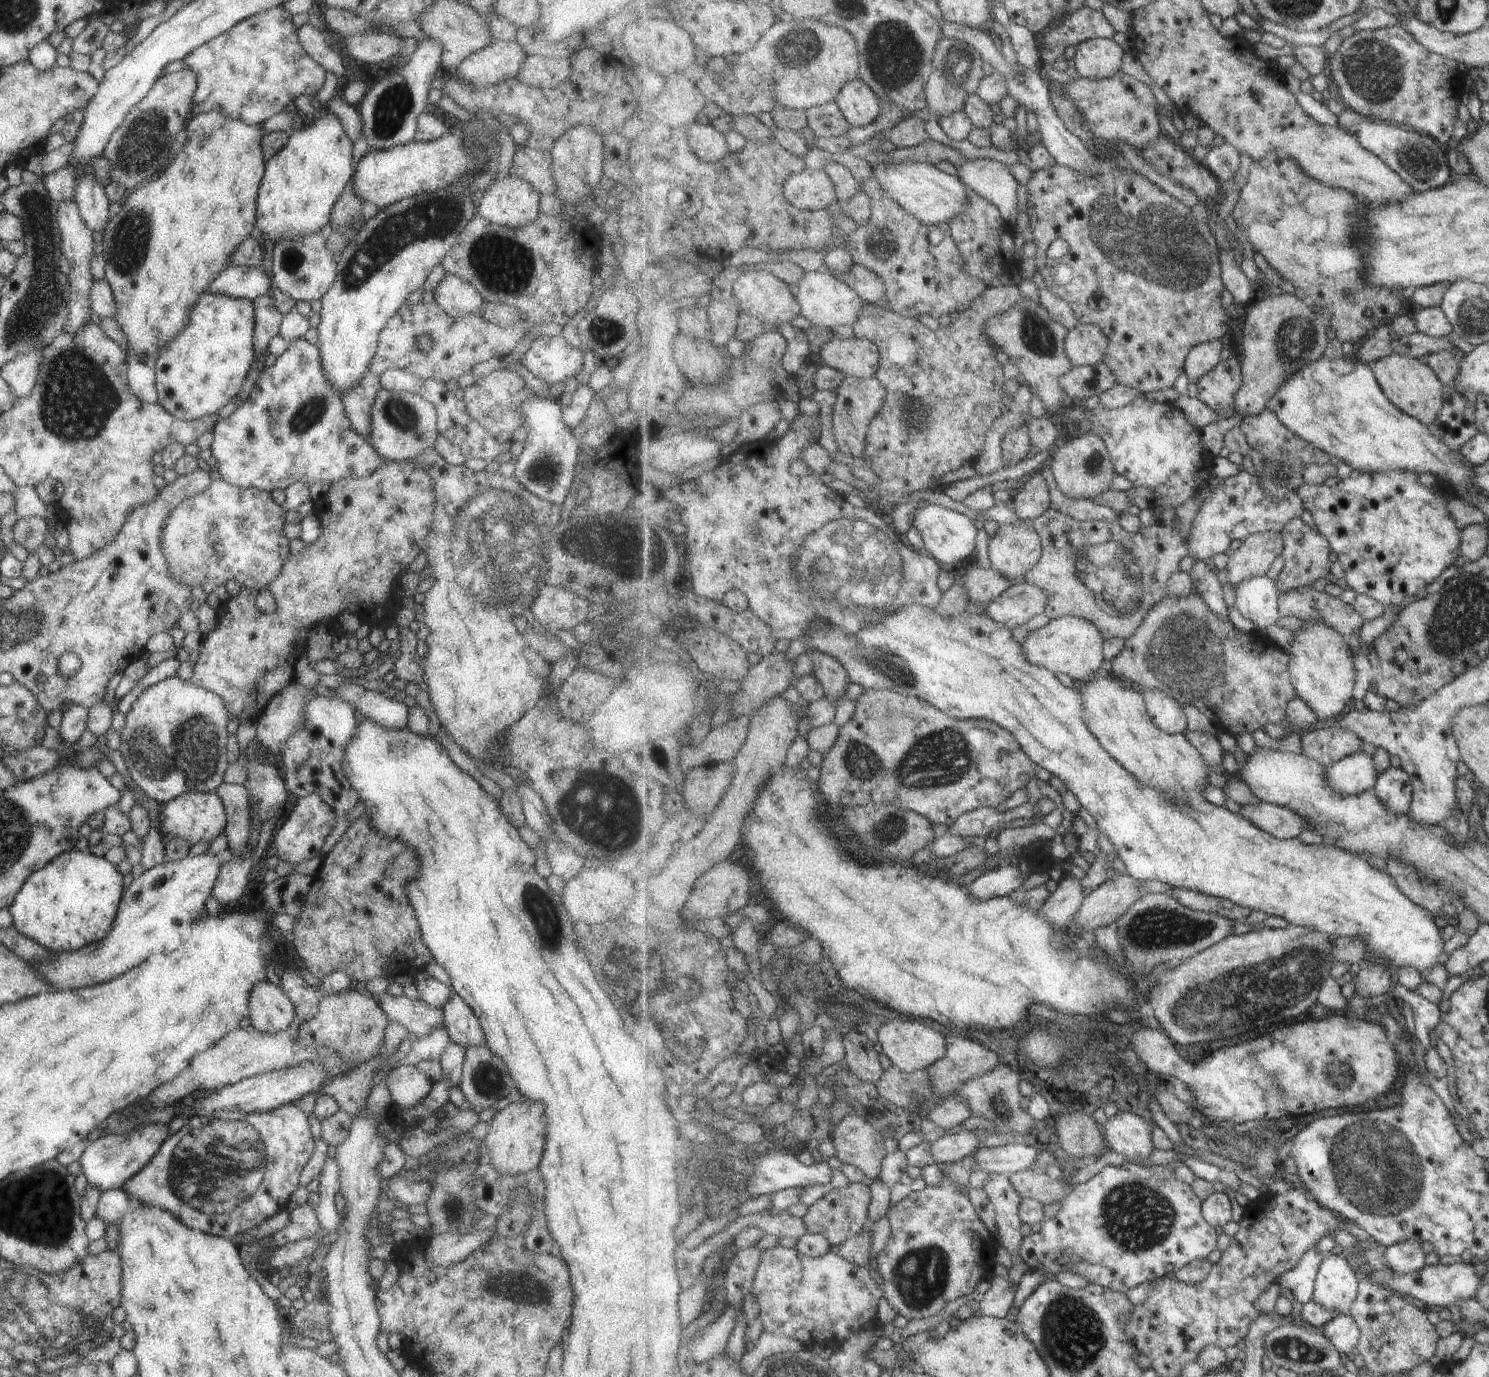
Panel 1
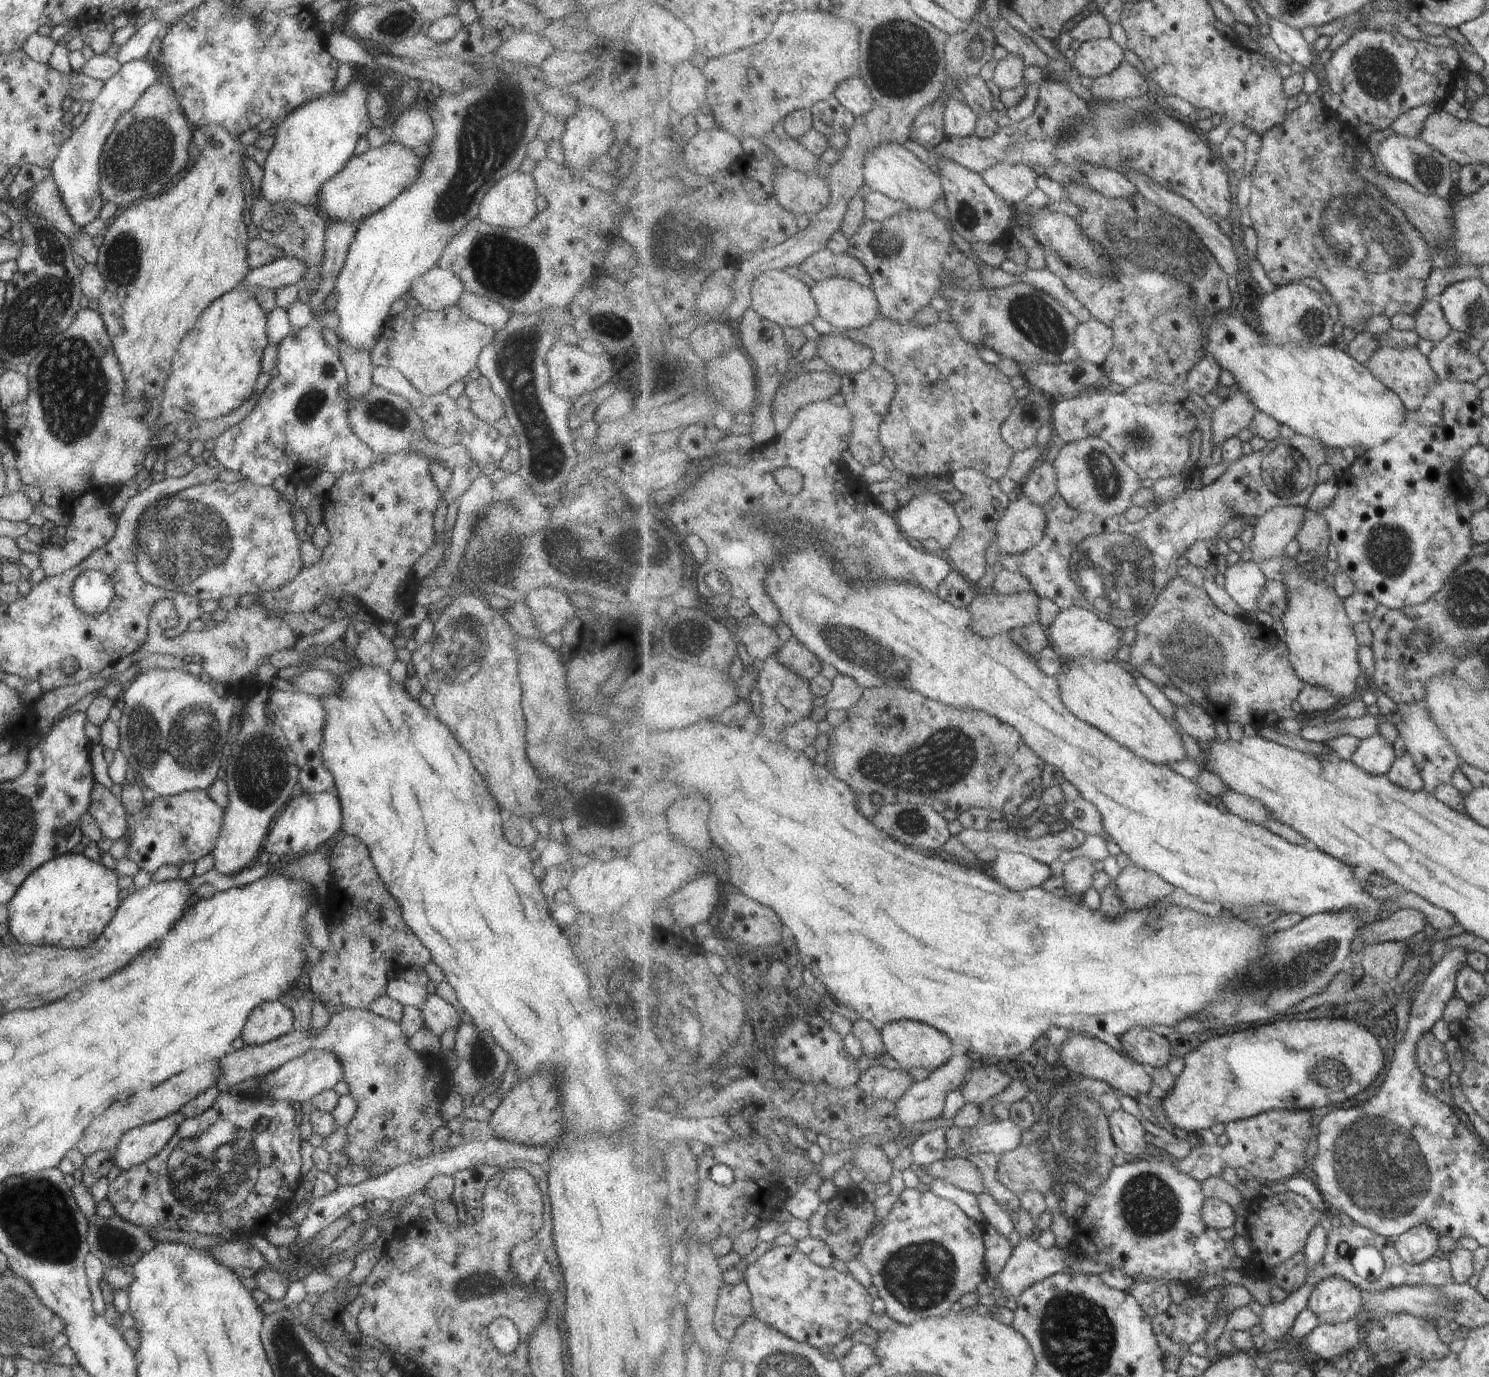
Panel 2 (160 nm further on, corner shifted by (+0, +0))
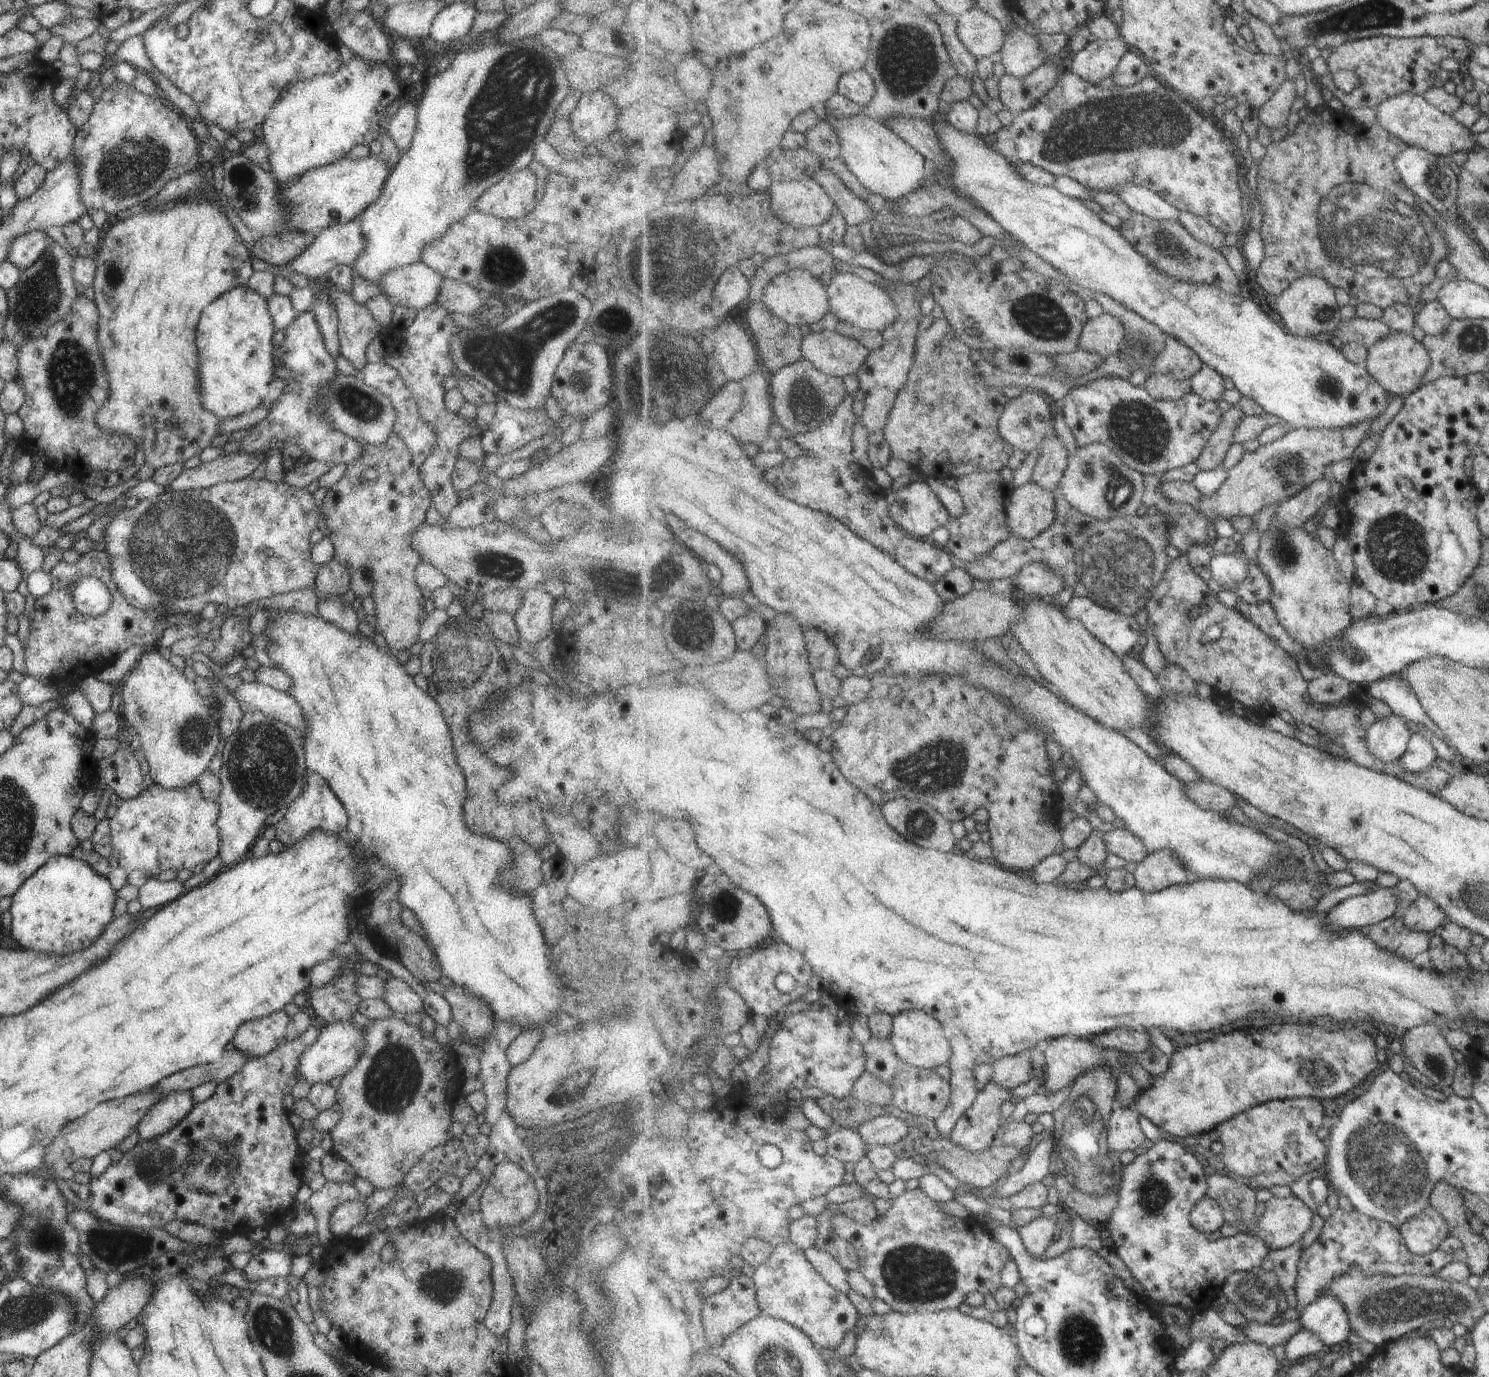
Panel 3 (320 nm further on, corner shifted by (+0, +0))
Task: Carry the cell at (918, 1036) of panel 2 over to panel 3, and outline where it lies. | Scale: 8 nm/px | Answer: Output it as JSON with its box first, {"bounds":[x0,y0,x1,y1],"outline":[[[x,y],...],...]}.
{"bounds":[892,1012,952,1069],"outline":[[[904,1012],[892,1018],[892,1044],[896,1046],[896,1056],[904,1062],[922,1069],[937,1069],[950,1065],[952,1060],[952,1042],[948,1039],[947,1030],[934,1016],[926,1012]]]}

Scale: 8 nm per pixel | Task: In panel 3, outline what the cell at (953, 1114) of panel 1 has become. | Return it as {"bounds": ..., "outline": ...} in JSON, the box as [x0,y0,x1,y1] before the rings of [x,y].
{"bounds":[992,1054,1041,1091],"outline":[[[1025,1054],[1005,1057],[994,1062],[993,1066],[992,1082],[1000,1084],[1000,1088],[1010,1091],[1016,1090],[1022,1084],[1028,1084],[1030,1080],[1034,1080],[1041,1073],[1041,1071],[1036,1071],[1032,1060]]]}

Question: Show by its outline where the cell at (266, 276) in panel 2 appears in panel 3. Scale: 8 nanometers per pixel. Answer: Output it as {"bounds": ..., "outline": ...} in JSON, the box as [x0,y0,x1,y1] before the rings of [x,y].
{"bounds":[282,219,364,280],"outline":[[[353,219],[345,224],[334,224],[317,232],[312,244],[302,254],[298,254],[294,260],[282,266],[285,270],[284,276],[288,276],[288,271],[293,271],[306,276],[308,280],[318,280],[328,275],[338,265],[351,266],[362,250],[364,250],[364,234],[362,234],[361,219]]]}

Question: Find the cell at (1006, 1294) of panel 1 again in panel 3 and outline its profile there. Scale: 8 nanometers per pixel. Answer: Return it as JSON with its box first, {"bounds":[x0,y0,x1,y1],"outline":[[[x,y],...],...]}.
{"bounds":[1019,1216,1061,1261],"outline":[[[1044,1216],[1029,1226],[1019,1228],[1026,1252],[1032,1261],[1041,1261],[1042,1256],[1044,1261],[1048,1248],[1061,1235],[1061,1220],[1061,1217]]]}

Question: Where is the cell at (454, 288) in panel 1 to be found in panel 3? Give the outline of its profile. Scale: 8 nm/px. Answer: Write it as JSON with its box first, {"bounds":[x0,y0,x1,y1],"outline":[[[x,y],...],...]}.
{"bounds":[380,261,444,311],"outline":[[[421,261],[396,268],[382,278],[380,288],[394,304],[420,311],[438,298],[444,278]]]}

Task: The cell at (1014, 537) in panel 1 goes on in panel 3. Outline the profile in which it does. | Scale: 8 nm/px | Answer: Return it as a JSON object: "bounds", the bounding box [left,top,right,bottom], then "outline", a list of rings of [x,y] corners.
{"bounds":[1007,482,1058,540],"outline":[[[1036,482],[1015,488],[1007,512],[1012,534],[1034,540],[1051,530],[1058,520],[1055,492],[1040,488]]]}

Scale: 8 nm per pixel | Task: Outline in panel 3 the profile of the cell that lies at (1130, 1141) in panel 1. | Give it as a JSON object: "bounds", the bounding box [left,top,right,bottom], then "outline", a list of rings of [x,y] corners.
{"bounds":[1106,1107,1150,1153],"outline":[[[1116,1107],[1111,1117],[1109,1132],[1106,1134],[1110,1147],[1116,1153],[1134,1152],[1150,1145],[1138,1117],[1134,1108],[1132,1110],[1131,1107]]]}

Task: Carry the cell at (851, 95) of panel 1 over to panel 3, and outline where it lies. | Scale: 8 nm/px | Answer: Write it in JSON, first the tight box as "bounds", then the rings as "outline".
{"bounds":[839,70,877,108],"outline":[[[856,70],[843,78],[839,93],[856,104],[868,108],[875,100],[877,86],[868,70]]]}

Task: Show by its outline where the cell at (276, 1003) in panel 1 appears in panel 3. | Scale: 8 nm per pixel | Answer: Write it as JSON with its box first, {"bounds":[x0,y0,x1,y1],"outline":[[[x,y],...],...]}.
{"bounds":[232,1009,290,1057],"outline":[[[283,1009],[250,1020],[238,1028],[232,1044],[252,1057],[265,1056],[286,1042],[289,1021],[290,1016]]]}

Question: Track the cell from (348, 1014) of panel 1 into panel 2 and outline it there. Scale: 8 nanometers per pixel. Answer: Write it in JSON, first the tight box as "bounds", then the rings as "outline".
{"bounds":[218,1006,446,1177],"outline":[[[342,1006],[332,1009],[328,1022],[320,1030],[312,1030],[312,1026],[310,1026],[306,1030],[293,1030],[289,1034],[284,1034],[265,1044],[244,1045],[241,1050],[232,1050],[221,1059],[222,1076],[218,1080],[218,1086],[223,1090],[242,1080],[265,1076],[308,1050],[322,1049],[332,1052],[342,1064],[343,1080],[348,1084],[349,1094],[358,1102],[358,1110],[350,1124],[346,1126],[348,1144],[346,1144],[346,1148],[342,1148],[342,1152],[350,1158],[350,1163],[372,1166],[370,1172],[372,1172],[372,1177],[376,1177],[378,1174],[384,1174],[402,1164],[409,1164],[433,1154],[435,1151],[432,1146],[432,1134],[446,1124],[439,1113],[439,1107],[443,1101],[442,1096],[446,1094],[446,1086],[444,1088],[438,1086],[442,1076],[432,1074],[432,1066],[420,1057],[420,1052],[410,1048],[408,1041],[400,1023],[378,1016],[369,1009]]]}

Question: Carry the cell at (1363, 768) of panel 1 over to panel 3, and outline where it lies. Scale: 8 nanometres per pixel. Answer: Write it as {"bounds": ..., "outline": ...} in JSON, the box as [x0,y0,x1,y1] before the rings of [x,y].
{"bounds":[1368,714,1414,764],"outline":[[[1392,714],[1386,720],[1378,719],[1368,730],[1368,746],[1374,758],[1386,764],[1398,762],[1404,757],[1414,733],[1408,719]]]}

